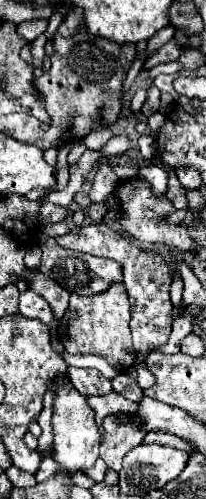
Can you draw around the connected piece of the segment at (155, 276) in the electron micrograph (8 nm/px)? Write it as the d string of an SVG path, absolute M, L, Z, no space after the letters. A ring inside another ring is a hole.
M101 222L101 224L89 224L89 226L77 226L67 236L59 236L57 242L63 248L89 252L93 256L105 256L115 260L123 270L123 284L129 294L131 302L131 332L133 332L133 346L137 354L147 356L151 350L163 346L169 340L169 334L165 334L165 326L171 324L169 310L173 309L170 300L170 286L173 278L173 270L167 265L161 256L153 252L145 252L129 238L125 238L119 230L113 226Z

